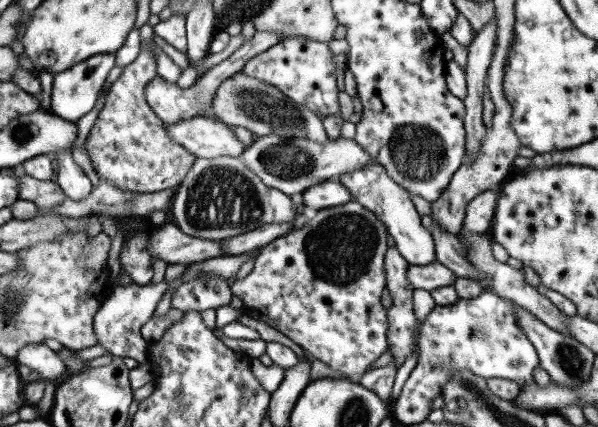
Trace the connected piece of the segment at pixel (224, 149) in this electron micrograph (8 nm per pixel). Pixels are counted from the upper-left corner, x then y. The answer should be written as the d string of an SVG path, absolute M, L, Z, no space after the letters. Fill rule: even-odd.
M205 116L181 119L179 123L164 125L167 136L189 153L200 158L219 156L239 157L245 145L233 134L233 127Z

